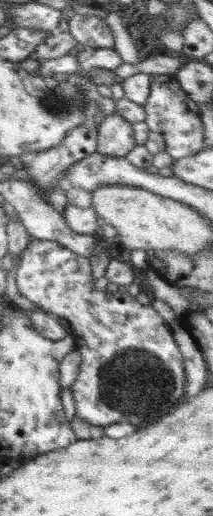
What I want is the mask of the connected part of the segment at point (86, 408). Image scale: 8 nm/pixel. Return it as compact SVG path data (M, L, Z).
M32 238L20 257L16 283L21 296L45 312L65 318L72 331L70 337L79 348L82 359L80 372L70 387L77 408L75 416L98 427L127 422L137 429L143 429L180 406L186 399L184 359L167 321L151 303L143 305L127 291L112 293L93 288L89 257L79 256L53 240Z

